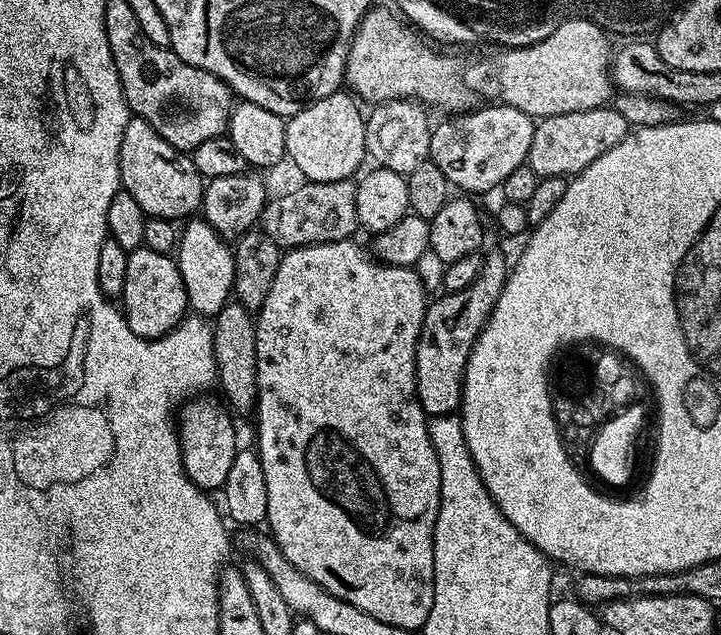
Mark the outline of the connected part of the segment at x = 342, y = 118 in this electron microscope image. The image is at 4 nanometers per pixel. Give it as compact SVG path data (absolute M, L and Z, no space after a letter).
M337 90L287 117L286 156L289 161L292 159L305 181L317 184L352 180L361 171L360 163L366 160L366 116L360 113L359 106L355 95Z

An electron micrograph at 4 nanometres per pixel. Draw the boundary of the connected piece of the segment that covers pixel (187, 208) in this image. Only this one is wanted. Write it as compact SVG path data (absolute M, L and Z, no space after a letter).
M141 116L129 119L120 151L120 186L130 194L130 198L134 198L134 202L138 202L138 206L142 206L145 216L157 216L173 222L191 217L195 213L192 211L201 207L205 183L189 153L170 146L170 142L166 142L166 138L162 138L158 130L154 130L154 126Z

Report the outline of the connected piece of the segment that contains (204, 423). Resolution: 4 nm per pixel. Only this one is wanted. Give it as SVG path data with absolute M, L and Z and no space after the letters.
M193 398L187 401L179 413L180 449L188 477L200 488L220 490L226 482L226 474L230 474L230 465L234 463L238 451L236 424L232 421L233 413L223 403L220 405L216 400L204 399Z

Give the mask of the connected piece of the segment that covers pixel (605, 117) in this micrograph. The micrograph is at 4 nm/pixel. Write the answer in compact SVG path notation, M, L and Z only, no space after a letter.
M614 106L595 108L594 110L578 110L574 114L554 114L536 120L534 138L530 142L530 150L526 163L536 171L537 176L577 176L594 158L602 158L606 150L618 146L622 138L626 138L630 125Z

